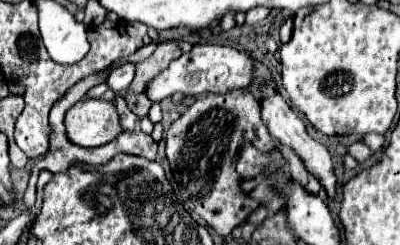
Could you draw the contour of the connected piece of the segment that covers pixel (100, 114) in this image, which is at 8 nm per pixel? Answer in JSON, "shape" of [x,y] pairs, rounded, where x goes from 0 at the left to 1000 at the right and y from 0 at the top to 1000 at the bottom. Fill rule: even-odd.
{"shape":[[[208,400],[163,465],[168,563],[208,604],[243,604],[288,571],[308,522],[283,416]]]}

